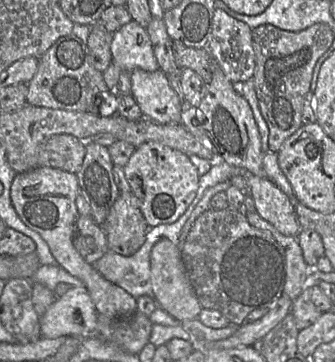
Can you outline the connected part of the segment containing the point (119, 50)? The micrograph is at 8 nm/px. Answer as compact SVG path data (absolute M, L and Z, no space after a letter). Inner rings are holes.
M133 20L113 33L110 48L113 60L103 72L109 91L116 90L123 71L160 69L147 29Z

